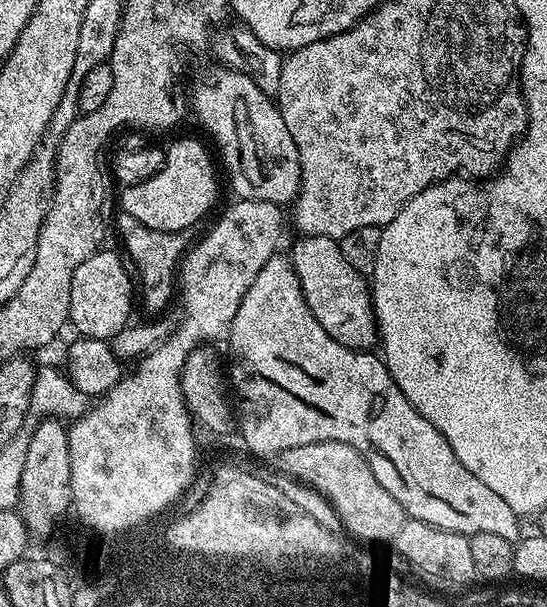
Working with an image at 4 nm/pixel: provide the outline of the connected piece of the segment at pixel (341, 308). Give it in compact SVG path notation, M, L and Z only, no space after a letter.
M301 235L299 239L290 251L290 259L294 274L298 274L306 306L310 306L310 314L318 318L318 326L322 326L334 342L342 342L342 346L353 350L375 349L378 344L376 311L365 273L354 270L354 266L342 258L339 243L330 237Z

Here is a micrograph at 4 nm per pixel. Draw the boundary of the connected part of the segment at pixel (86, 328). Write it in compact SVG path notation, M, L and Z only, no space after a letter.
M101 250L86 258L86 262L82 262L78 270L74 270L74 282L70 282L68 318L71 327L76 327L81 337L89 336L95 340L110 341L112 336L130 324L128 315L132 312L134 280L125 261L121 260L114 253Z

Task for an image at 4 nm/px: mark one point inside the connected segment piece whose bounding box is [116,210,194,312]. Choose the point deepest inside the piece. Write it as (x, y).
(156, 255)

